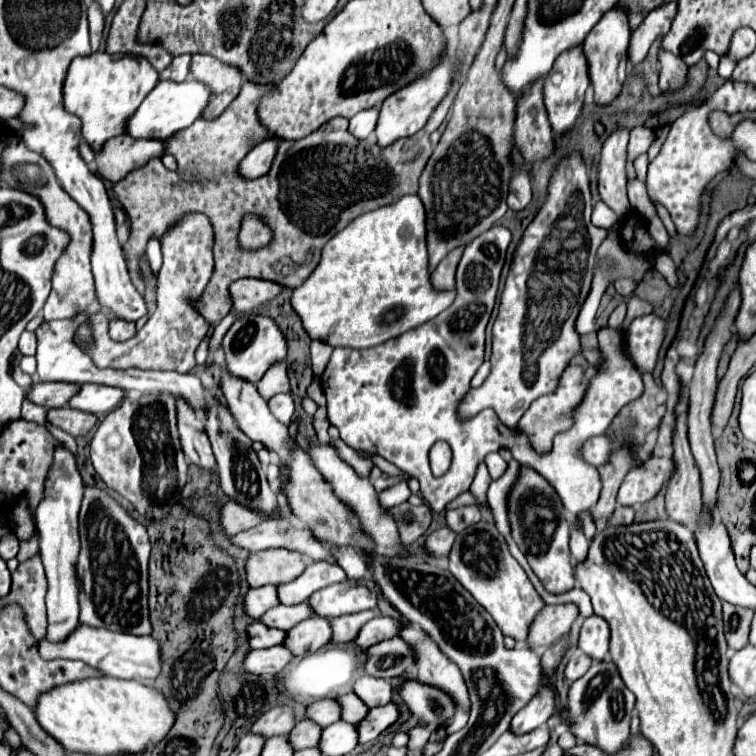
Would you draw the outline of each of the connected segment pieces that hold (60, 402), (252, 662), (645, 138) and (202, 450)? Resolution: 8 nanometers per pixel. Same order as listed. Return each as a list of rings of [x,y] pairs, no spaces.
[[[39,381],[33,383],[37,387],[37,405],[53,409],[53,407],[65,407],[73,393],[77,393],[77,385],[73,383],[55,383],[55,381]]]
[[[275,645],[273,649],[251,649],[243,659],[243,669],[245,673],[271,679],[285,669],[291,657],[293,655],[281,645]]]
[[[645,125],[636,127],[630,131],[630,138],[627,148],[627,177],[635,177],[633,169],[633,159],[647,151],[655,139],[655,133]]]
[[[177,399],[177,415],[185,457],[193,465],[205,471],[213,471],[217,463],[209,445],[209,437],[205,437],[205,425],[201,425],[201,417],[183,399]]]

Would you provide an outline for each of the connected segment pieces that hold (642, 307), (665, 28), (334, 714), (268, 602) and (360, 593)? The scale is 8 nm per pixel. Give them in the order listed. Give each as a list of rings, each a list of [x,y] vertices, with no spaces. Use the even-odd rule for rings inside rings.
[[[633,295],[633,297],[629,299],[629,303],[627,303],[627,317],[625,317],[623,327],[629,325],[631,319],[635,319],[635,317],[639,317],[639,315],[647,315],[647,313],[651,313],[651,311],[653,311],[653,305],[651,305],[651,303],[647,303],[647,301],[643,301],[643,299],[639,299],[639,297]]]
[[[669,1],[665,5],[659,5],[643,19],[643,23],[637,27],[637,31],[633,31],[631,45],[629,45],[629,63],[633,67],[645,59],[651,43],[657,37],[663,37],[665,33],[669,33],[675,11],[677,11],[677,3]]]
[[[333,699],[315,701],[315,703],[307,705],[307,709],[305,709],[305,719],[311,719],[317,725],[323,725],[323,727],[335,723],[339,719],[339,715],[341,715],[339,703],[333,701]]]
[[[265,585],[265,587],[259,587],[259,589],[249,589],[243,595],[243,613],[251,619],[259,619],[273,605],[279,605],[277,587],[273,587],[273,585]]]
[[[367,577],[361,581],[343,581],[337,585],[329,585],[313,597],[309,597],[309,607],[313,609],[315,615],[319,617],[339,617],[347,613],[359,613],[365,609],[375,609],[377,607],[377,591],[373,581]]]

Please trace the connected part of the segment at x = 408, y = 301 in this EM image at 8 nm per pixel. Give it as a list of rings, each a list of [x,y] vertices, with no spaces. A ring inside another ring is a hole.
[[[407,195],[393,205],[361,213],[339,231],[323,247],[321,261],[309,279],[293,289],[291,307],[313,341],[365,349],[427,323],[453,299],[455,291],[439,293],[429,283],[425,209],[417,195]]]

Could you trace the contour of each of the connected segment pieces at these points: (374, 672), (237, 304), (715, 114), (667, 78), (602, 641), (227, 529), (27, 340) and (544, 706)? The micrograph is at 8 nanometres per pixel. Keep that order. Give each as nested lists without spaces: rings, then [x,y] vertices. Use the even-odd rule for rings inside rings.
[[[393,637],[389,641],[381,641],[377,645],[371,645],[367,649],[365,659],[365,673],[371,677],[401,677],[411,665],[415,663],[415,657],[405,641],[399,637]]]
[[[239,279],[229,285],[233,309],[239,313],[247,313],[255,309],[254,315],[261,313],[262,308],[267,307],[269,302],[263,303],[263,301],[271,301],[281,291],[283,291],[281,285],[273,281],[265,281],[265,279]]]
[[[713,111],[709,115],[709,125],[711,125],[711,129],[713,129],[717,135],[725,137],[725,135],[731,135],[731,131],[735,129],[735,125],[746,117],[747,116],[740,113],[728,115],[725,112]]]
[[[659,49],[659,63],[661,63],[659,87],[663,91],[675,91],[677,87],[681,87],[685,83],[687,65],[681,61],[681,57]]]
[[[587,617],[581,625],[579,649],[585,651],[593,659],[603,659],[609,649],[609,625],[603,617]]]
[[[235,501],[225,503],[219,511],[219,527],[227,535],[235,535],[235,533],[241,533],[245,529],[251,529],[253,525],[257,525],[261,521],[265,521],[265,515],[251,511]]]
[[[25,331],[19,339],[19,349],[23,355],[35,355],[35,349],[37,349],[37,343],[35,343],[35,333],[29,333]]]
[[[541,689],[541,693],[529,701],[511,721],[511,733],[517,735],[525,735],[531,733],[533,729],[541,727],[543,723],[547,723],[547,719],[553,715],[553,693],[549,693],[549,689]]]

